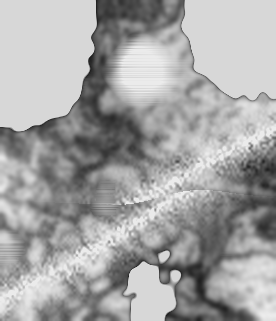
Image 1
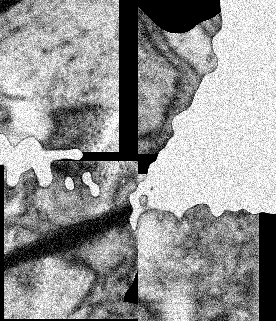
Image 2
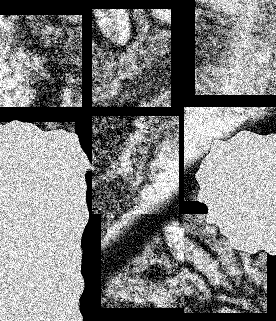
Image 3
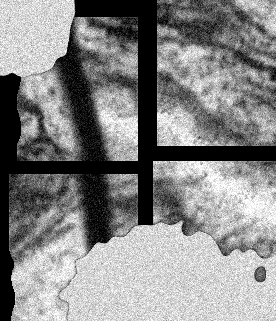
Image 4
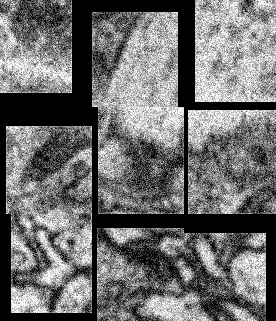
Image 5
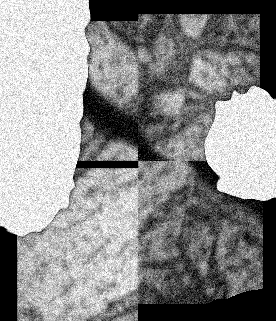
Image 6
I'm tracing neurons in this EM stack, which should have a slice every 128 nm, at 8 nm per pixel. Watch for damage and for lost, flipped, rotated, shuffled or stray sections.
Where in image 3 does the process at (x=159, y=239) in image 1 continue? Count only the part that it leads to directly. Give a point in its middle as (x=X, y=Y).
(x=196, y=255)

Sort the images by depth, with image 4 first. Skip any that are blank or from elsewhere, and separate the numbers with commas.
4, 6, 2, 3, 5, 1

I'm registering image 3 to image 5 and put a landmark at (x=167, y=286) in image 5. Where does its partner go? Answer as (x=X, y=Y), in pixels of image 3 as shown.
(x=174, y=274)

